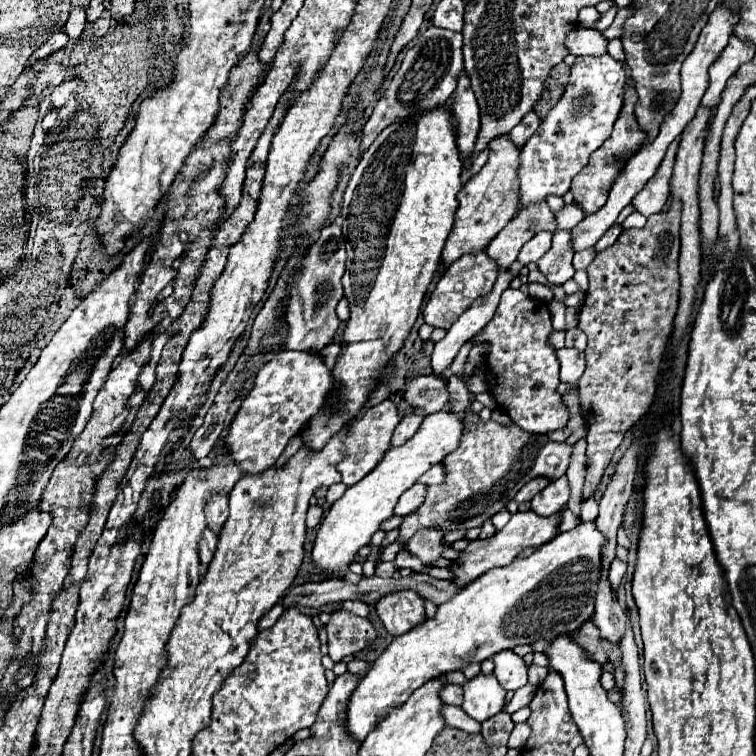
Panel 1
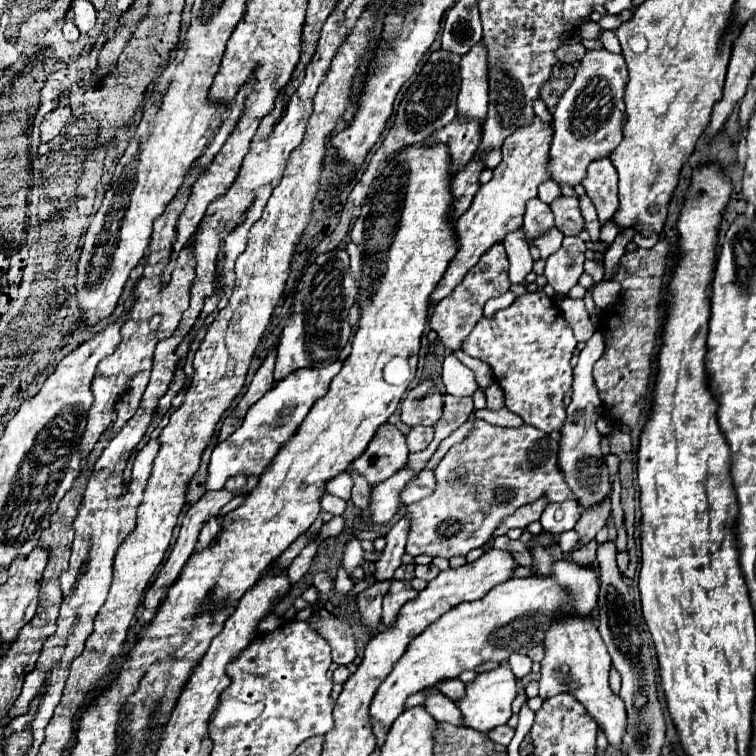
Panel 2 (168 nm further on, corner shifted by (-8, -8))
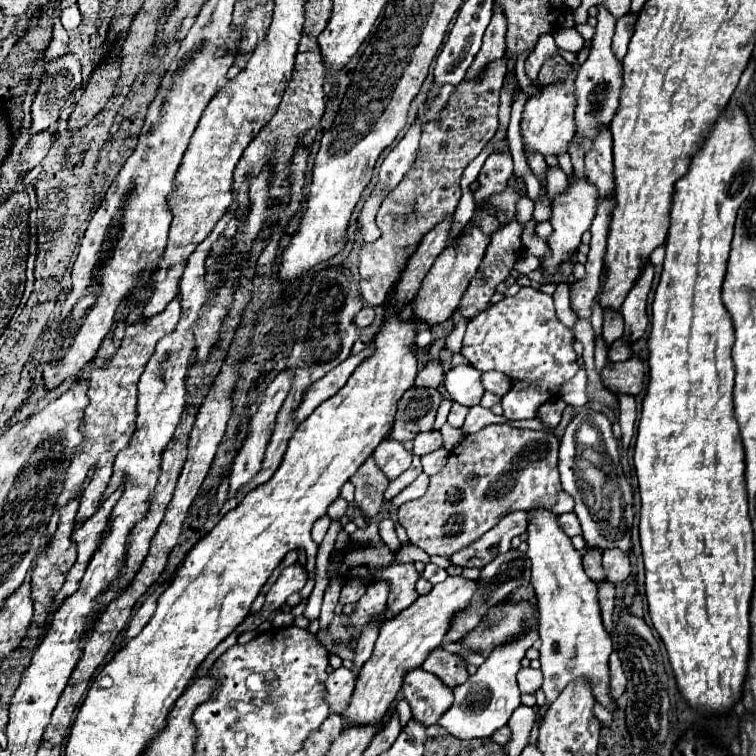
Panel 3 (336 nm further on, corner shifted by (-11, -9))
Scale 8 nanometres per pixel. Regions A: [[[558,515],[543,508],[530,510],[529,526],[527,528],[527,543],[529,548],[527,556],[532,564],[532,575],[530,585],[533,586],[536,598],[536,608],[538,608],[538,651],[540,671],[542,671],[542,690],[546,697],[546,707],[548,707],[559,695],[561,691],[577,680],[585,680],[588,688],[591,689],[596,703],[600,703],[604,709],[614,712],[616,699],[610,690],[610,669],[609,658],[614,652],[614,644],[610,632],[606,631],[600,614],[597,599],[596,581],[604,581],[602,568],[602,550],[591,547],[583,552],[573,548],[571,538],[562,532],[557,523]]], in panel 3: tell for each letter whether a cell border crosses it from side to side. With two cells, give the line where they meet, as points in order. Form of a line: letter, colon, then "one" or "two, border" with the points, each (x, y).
A: two, border (582, 552), (580, 555), (582, 569), (595, 582)

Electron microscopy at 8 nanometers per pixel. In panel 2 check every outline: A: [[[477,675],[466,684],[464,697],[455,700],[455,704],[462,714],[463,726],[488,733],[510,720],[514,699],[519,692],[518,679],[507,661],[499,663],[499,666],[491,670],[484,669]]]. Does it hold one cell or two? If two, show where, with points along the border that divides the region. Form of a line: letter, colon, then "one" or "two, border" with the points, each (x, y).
A: one

